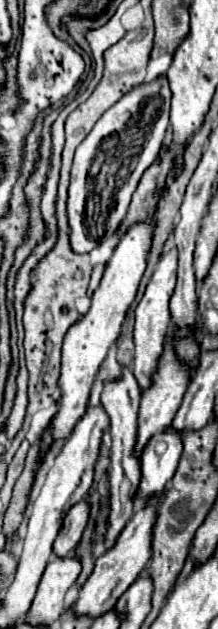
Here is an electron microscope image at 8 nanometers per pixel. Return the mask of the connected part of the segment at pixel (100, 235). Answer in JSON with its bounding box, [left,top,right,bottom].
[66,75,170,253]

